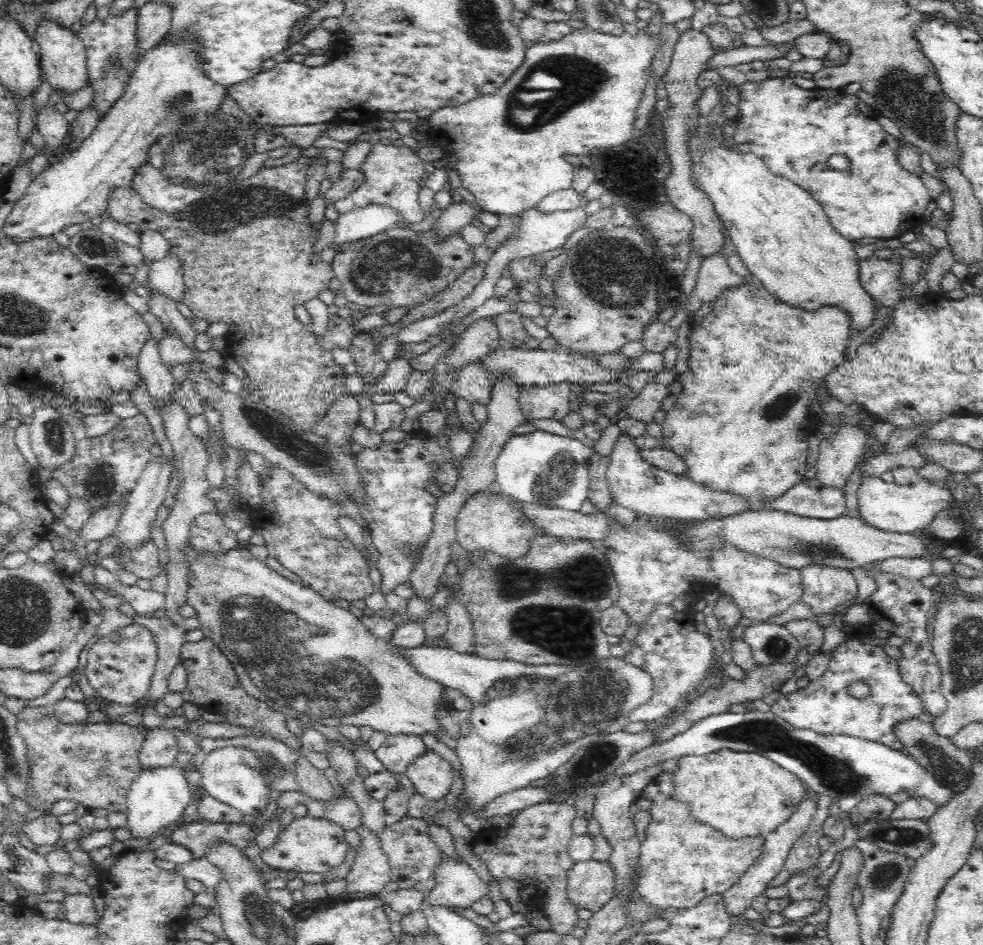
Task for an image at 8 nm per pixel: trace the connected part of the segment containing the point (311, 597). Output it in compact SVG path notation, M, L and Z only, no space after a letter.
M188 545L184 553L186 553L186 559L188 559L188 567L190 567L186 600L196 611L196 616L201 626L200 629L204 636L212 639L214 644L220 649L220 652L228 659L237 676L237 682L240 683L249 696L269 706L273 706L275 712L280 713L282 716L296 716L307 724L316 722L327 727L350 725L360 728L368 726L374 731L383 732L386 736L412 734L421 738L425 734L445 734L444 728L439 724L439 720L436 719L436 712L443 703L443 697L446 693L445 687L435 682L435 679L429 679L420 674L415 669L414 663L410 662L410 656L406 654L405 650L399 651L396 649L396 646L390 645L388 641L373 635L361 623L361 619L350 613L349 610L334 605L334 603L310 587L295 583L280 575L268 567L264 561L256 559L250 553L248 547L228 550L228 553L224 554L197 554Z

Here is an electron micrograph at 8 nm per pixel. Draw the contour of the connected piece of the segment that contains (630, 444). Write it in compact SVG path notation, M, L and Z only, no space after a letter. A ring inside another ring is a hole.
M624 432L618 437L609 457L606 480L613 497L612 502L619 503L623 507L630 507L640 513L685 521L704 521L714 518L720 520L754 510L750 500L746 500L742 495L735 495L735 492L712 491L710 487L704 487L703 483L694 482L686 475L672 474L656 468L640 456L634 438Z

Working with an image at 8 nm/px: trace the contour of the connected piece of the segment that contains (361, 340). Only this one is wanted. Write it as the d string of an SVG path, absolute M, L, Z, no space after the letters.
M372 332L357 333L352 338L352 343L346 353L353 359L356 372L362 376L367 387L378 383L389 365L382 360Z

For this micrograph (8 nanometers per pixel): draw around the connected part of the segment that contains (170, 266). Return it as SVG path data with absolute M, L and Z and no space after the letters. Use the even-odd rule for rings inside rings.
M171 252L157 262L152 262L148 276L150 286L160 291L164 297L172 302L183 302L185 283L184 269L182 269L178 257Z

